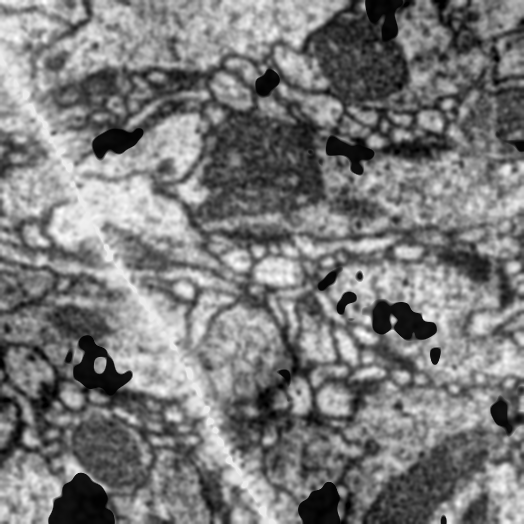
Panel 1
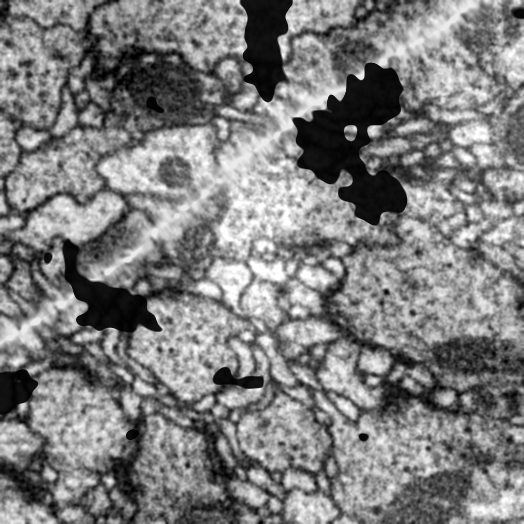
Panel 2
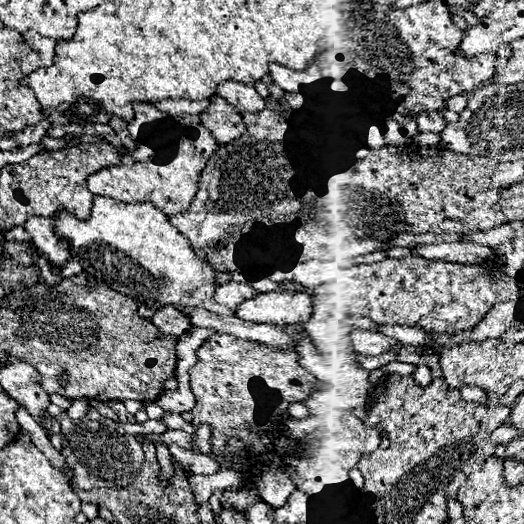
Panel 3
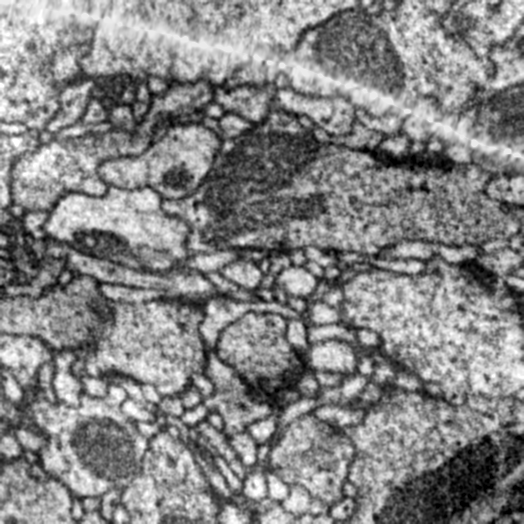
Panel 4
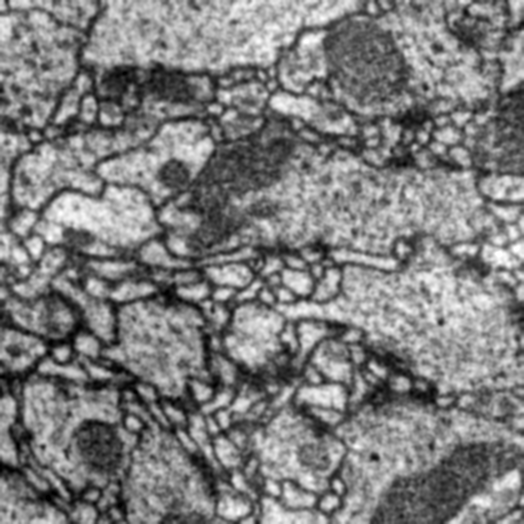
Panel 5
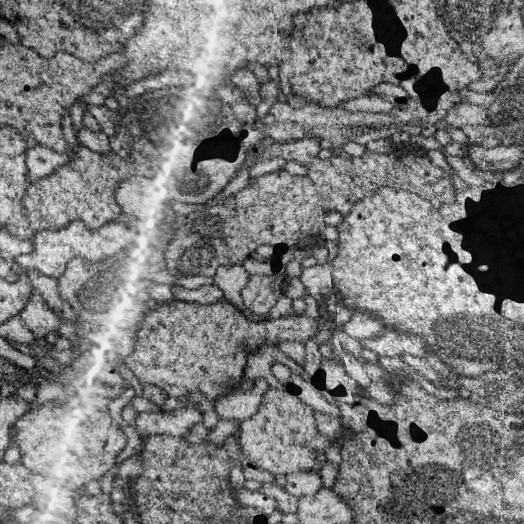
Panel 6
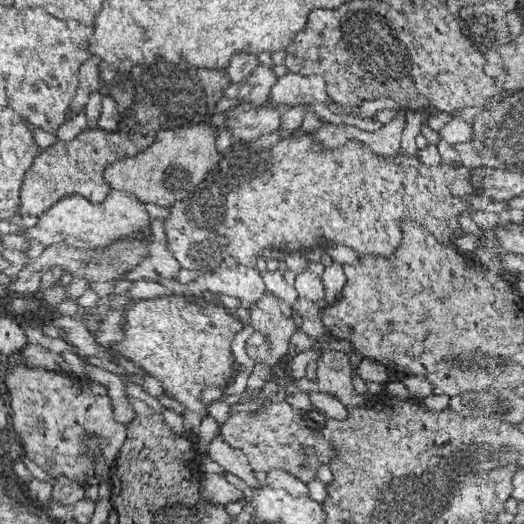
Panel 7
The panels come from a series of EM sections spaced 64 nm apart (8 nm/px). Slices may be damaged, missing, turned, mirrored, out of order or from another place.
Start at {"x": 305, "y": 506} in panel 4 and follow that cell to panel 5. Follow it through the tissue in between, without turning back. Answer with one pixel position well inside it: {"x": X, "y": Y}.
{"x": 294, "y": 498}

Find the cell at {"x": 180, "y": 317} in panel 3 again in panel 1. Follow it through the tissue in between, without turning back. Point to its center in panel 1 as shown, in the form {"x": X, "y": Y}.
{"x": 184, "y": 290}

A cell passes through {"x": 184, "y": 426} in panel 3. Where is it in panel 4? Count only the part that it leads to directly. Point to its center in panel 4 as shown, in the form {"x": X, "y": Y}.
{"x": 210, "y": 433}

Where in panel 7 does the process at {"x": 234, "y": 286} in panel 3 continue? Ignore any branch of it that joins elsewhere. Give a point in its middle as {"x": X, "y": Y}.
{"x": 248, "y": 285}

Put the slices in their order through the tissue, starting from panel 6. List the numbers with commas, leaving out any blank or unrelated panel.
6, 2, 7, 5, 4, 1, 3

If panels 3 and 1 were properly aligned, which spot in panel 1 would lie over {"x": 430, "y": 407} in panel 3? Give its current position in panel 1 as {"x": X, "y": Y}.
{"x": 422, "y": 410}

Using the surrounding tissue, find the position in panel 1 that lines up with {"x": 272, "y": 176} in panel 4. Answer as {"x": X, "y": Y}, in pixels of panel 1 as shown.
{"x": 265, "y": 163}

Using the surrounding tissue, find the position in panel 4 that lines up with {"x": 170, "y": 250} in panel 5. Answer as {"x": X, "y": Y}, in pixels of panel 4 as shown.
{"x": 176, "y": 252}

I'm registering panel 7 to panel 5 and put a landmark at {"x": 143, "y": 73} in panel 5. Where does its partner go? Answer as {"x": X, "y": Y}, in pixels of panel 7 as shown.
{"x": 146, "y": 75}

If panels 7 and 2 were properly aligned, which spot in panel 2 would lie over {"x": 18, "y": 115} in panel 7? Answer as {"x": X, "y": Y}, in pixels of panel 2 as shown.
{"x": 5, "y": 118}

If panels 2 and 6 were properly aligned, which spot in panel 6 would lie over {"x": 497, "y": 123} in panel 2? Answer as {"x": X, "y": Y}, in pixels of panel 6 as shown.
{"x": 483, "y": 102}

